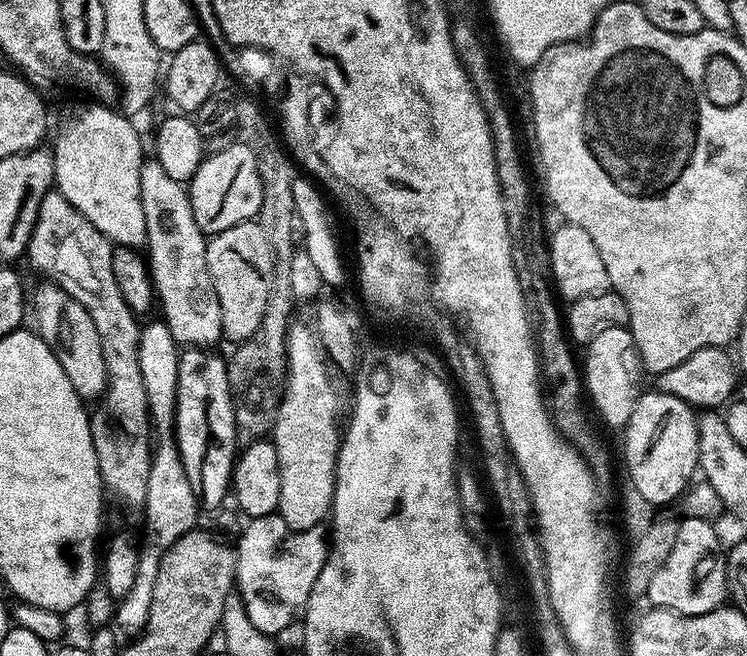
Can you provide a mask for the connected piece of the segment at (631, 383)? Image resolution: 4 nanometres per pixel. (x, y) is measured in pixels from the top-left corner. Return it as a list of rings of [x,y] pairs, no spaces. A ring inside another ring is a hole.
[[[611,328],[602,330],[586,345],[588,357],[582,360],[582,379],[586,385],[586,396],[596,407],[596,412],[616,430],[624,429],[630,414],[634,414],[634,406],[642,395],[640,376],[642,365],[636,343],[628,328]]]

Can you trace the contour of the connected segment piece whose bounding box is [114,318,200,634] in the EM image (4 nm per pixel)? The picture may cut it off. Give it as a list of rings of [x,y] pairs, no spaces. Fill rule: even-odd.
[[[156,318],[140,329],[138,366],[142,366],[142,386],[146,386],[148,418],[152,421],[155,444],[147,486],[146,502],[142,509],[146,514],[146,540],[140,544],[138,571],[134,585],[119,599],[114,612],[117,627],[131,634],[143,631],[149,620],[150,605],[153,602],[154,583],[158,578],[158,565],[165,550],[172,541],[172,534],[191,532],[197,527],[200,507],[194,498],[190,478],[182,464],[181,452],[176,444],[176,403],[178,402],[178,366],[181,349],[163,319]]]

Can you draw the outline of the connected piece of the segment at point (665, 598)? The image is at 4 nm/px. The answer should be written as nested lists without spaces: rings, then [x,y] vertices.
[[[693,516],[680,520],[674,550],[670,550],[670,558],[662,562],[662,570],[658,570],[658,574],[654,574],[654,582],[650,582],[646,597],[649,605],[683,616],[697,616],[721,607],[728,600],[726,556],[722,548],[720,552],[720,540],[712,528],[715,527],[711,520]]]

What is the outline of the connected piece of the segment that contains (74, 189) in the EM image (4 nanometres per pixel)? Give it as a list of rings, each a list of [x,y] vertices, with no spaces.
[[[92,102],[96,104],[80,104],[77,108],[72,108],[60,120],[60,125],[56,128],[56,141],[50,144],[52,149],[52,157],[54,158],[54,174],[56,175],[55,191],[61,192],[66,198],[66,202],[70,202],[70,206],[74,206],[74,210],[78,210],[78,214],[82,214],[82,218],[86,218],[86,222],[90,222],[95,228],[102,233],[107,240],[112,241],[113,245],[122,248],[143,249],[147,245],[146,232],[146,216],[142,210],[142,197],[139,193],[139,174],[142,173],[143,162],[146,159],[144,148],[140,145],[140,136],[136,133],[136,128],[131,124],[127,115],[121,114],[115,107],[109,106],[104,102]]]

